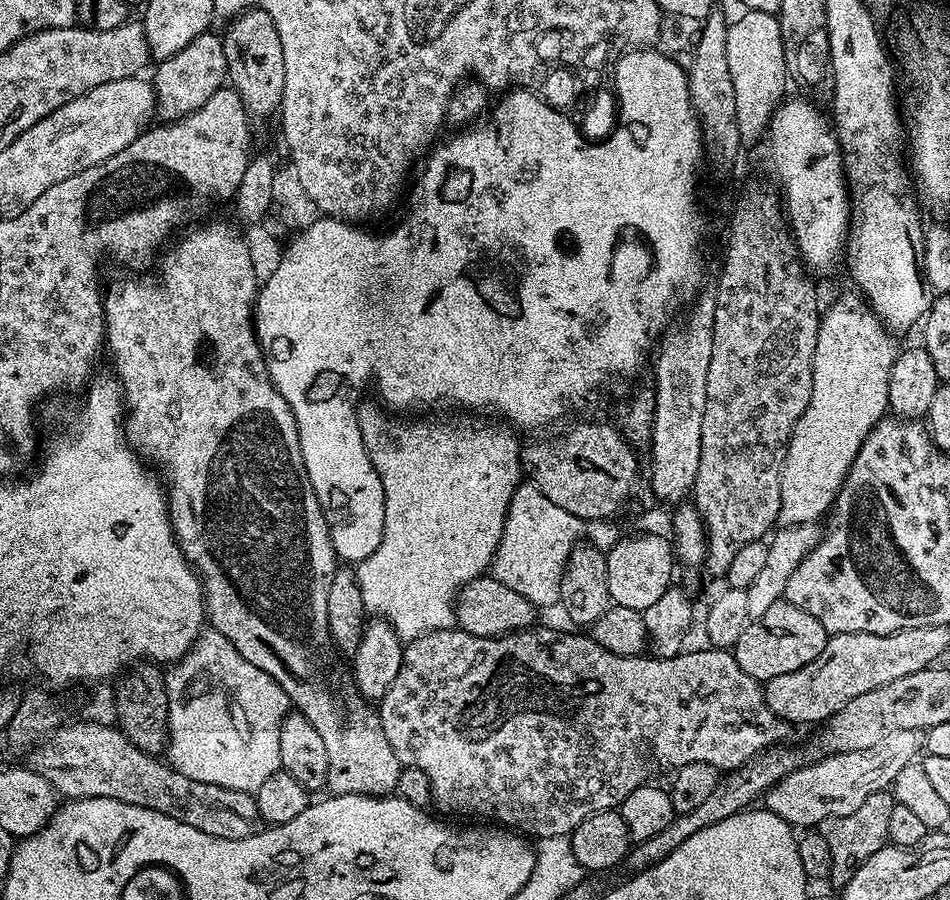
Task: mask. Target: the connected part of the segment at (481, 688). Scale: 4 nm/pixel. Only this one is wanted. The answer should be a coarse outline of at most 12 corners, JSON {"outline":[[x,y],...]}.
{"outline":[[407,641],[431,803],[528,838],[793,725],[729,649]]}

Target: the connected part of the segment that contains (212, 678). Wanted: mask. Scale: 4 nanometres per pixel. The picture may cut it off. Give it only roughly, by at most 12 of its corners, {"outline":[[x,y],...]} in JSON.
{"outline":[[221,632],[167,669],[167,763],[249,794],[288,695]]}

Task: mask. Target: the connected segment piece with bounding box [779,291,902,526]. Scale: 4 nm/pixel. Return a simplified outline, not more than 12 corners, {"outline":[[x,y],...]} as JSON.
{"outline":[[855,291],[820,318],[779,523],[831,509],[902,348]]}

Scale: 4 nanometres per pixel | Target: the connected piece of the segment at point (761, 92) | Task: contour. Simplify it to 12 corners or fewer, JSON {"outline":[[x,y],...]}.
{"outline":[[779,17],[728,25],[741,143],[765,135],[789,81]]}

